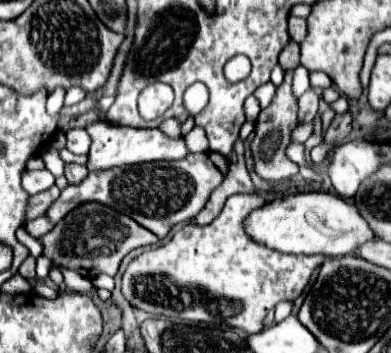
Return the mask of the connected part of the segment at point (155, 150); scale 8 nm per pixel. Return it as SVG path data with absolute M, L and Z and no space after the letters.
M97 121L85 127L91 135L91 151L89 151L89 171L111 169L119 165L135 165L145 161L177 161L183 159L189 151L183 139L171 139L161 129L137 129L137 127L123 127L123 125L105 125L105 121Z

